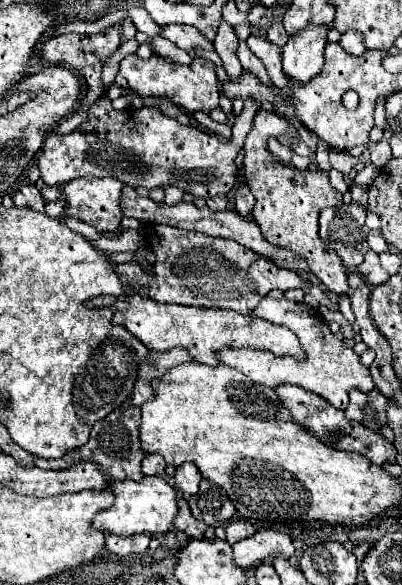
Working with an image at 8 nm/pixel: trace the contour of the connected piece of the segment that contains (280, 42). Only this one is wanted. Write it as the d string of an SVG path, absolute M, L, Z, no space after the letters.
M271 23L267 29L267 39L277 47L283 47L285 41L289 41L289 33L283 29L283 23Z

